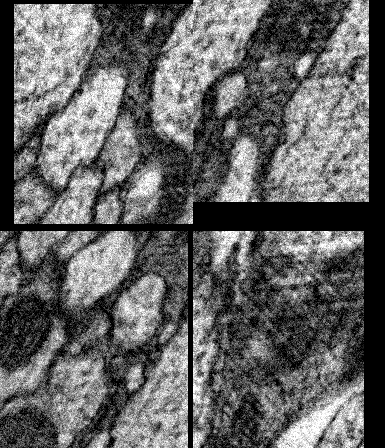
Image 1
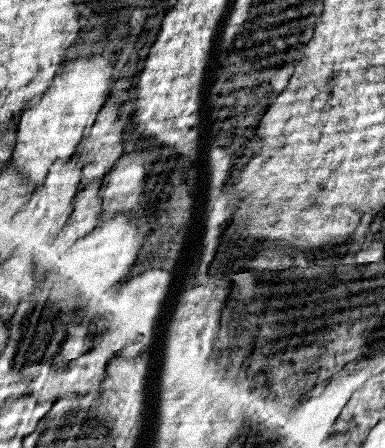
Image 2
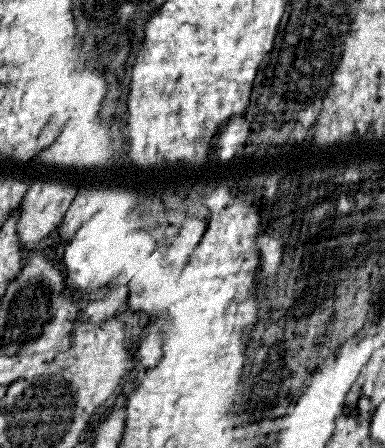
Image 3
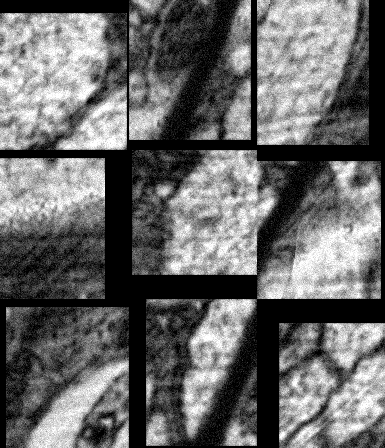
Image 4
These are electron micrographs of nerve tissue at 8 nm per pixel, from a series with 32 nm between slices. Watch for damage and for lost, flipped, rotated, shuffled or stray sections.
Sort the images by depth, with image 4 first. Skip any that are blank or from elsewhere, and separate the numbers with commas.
4, 3, 2, 1

